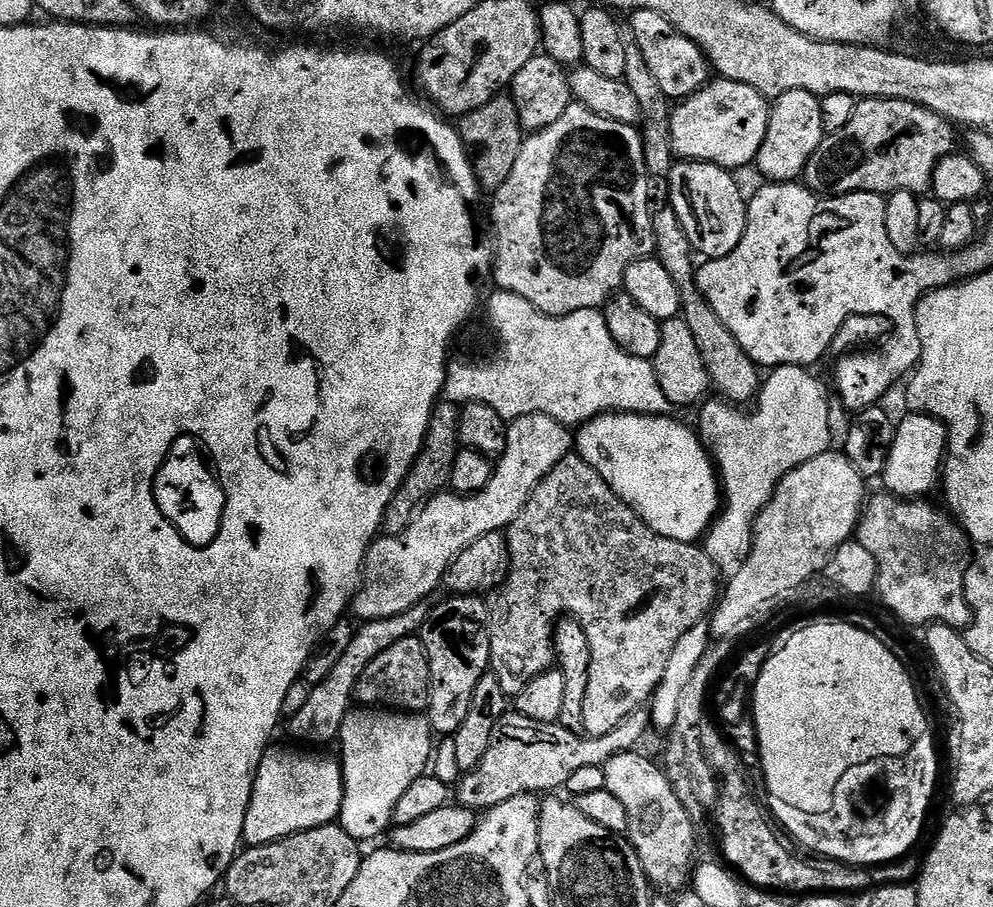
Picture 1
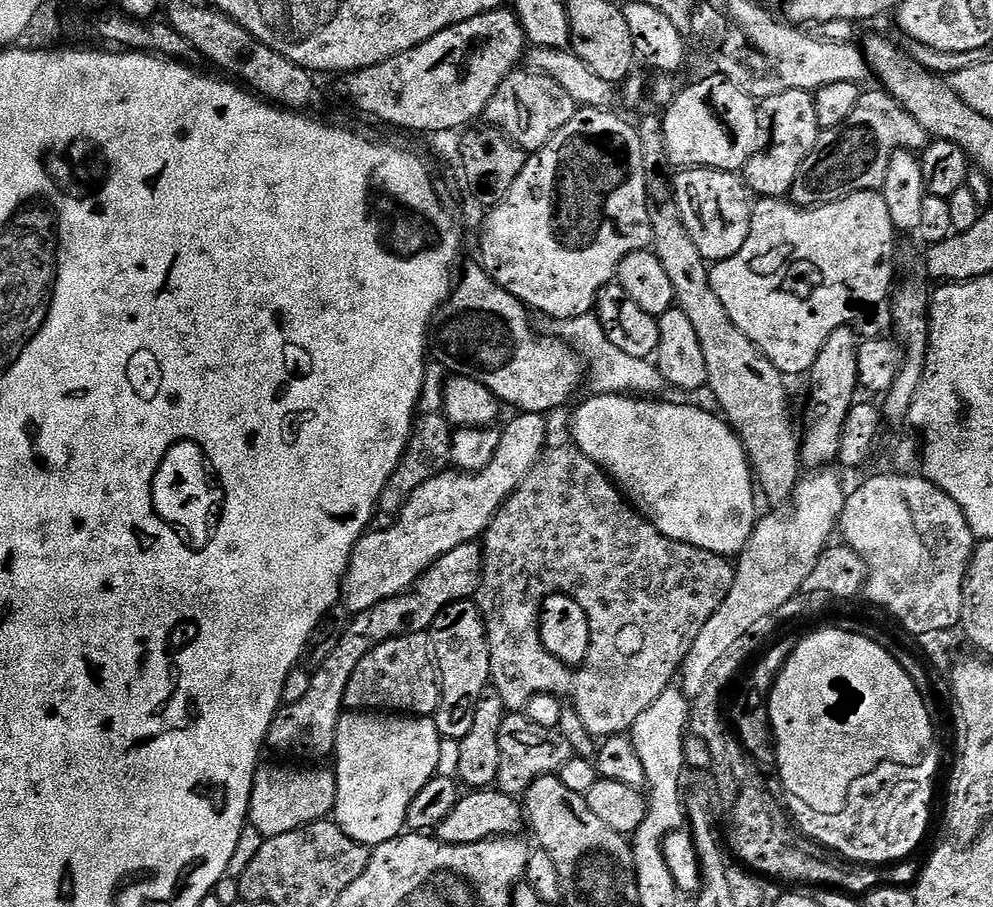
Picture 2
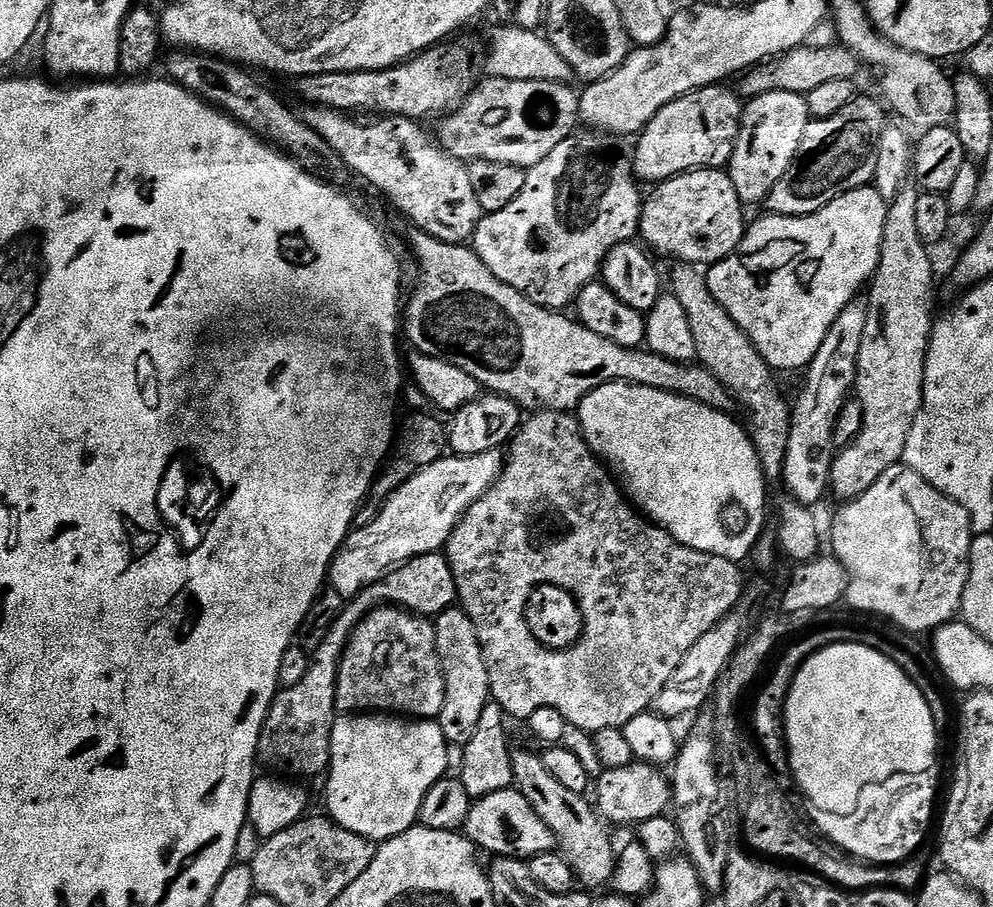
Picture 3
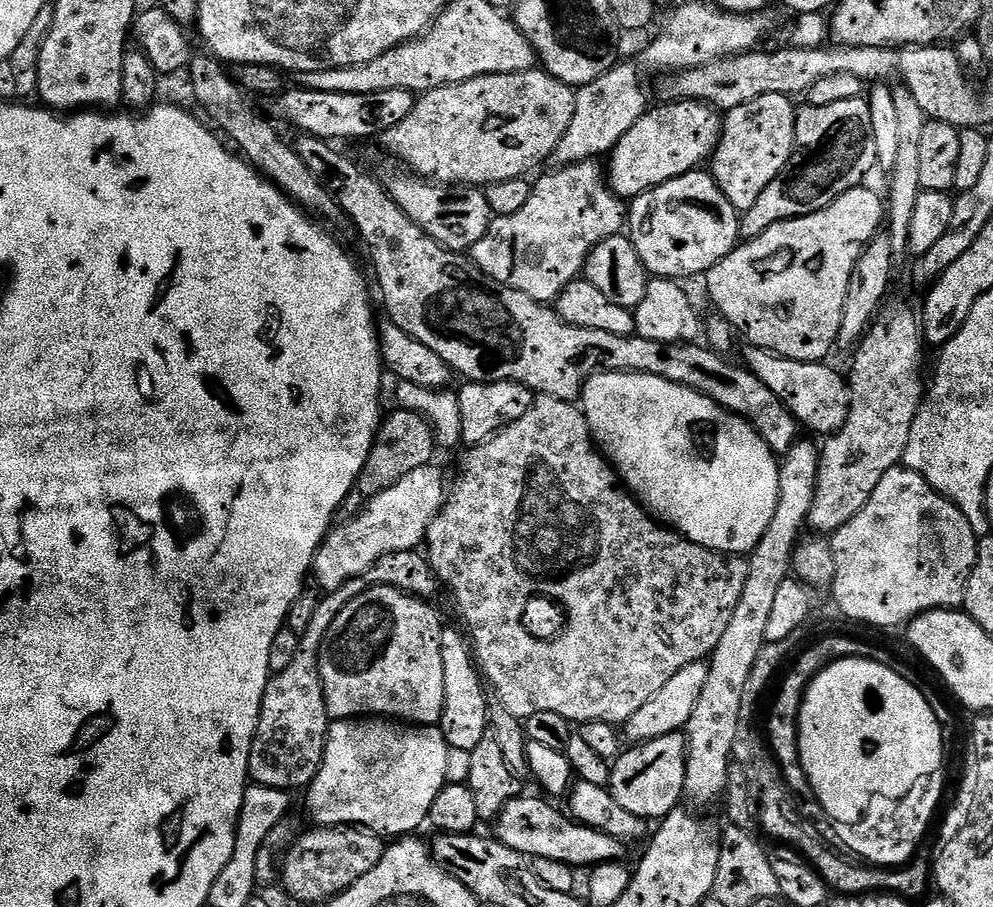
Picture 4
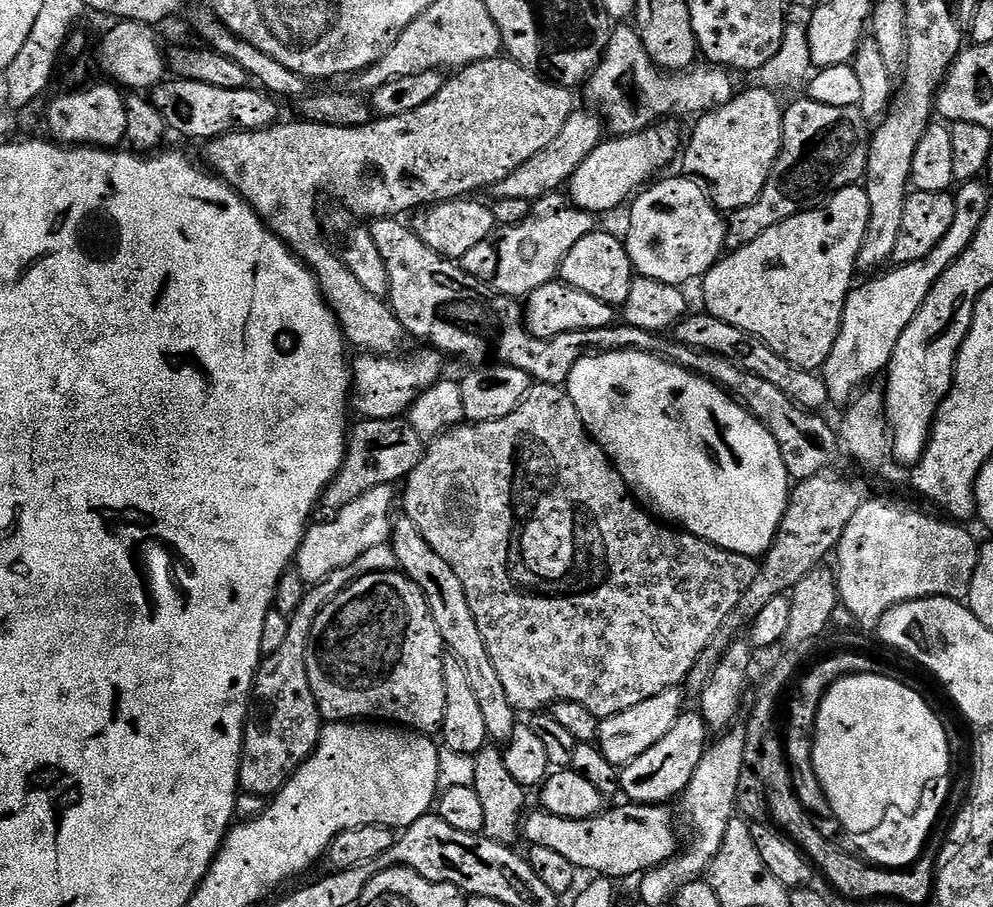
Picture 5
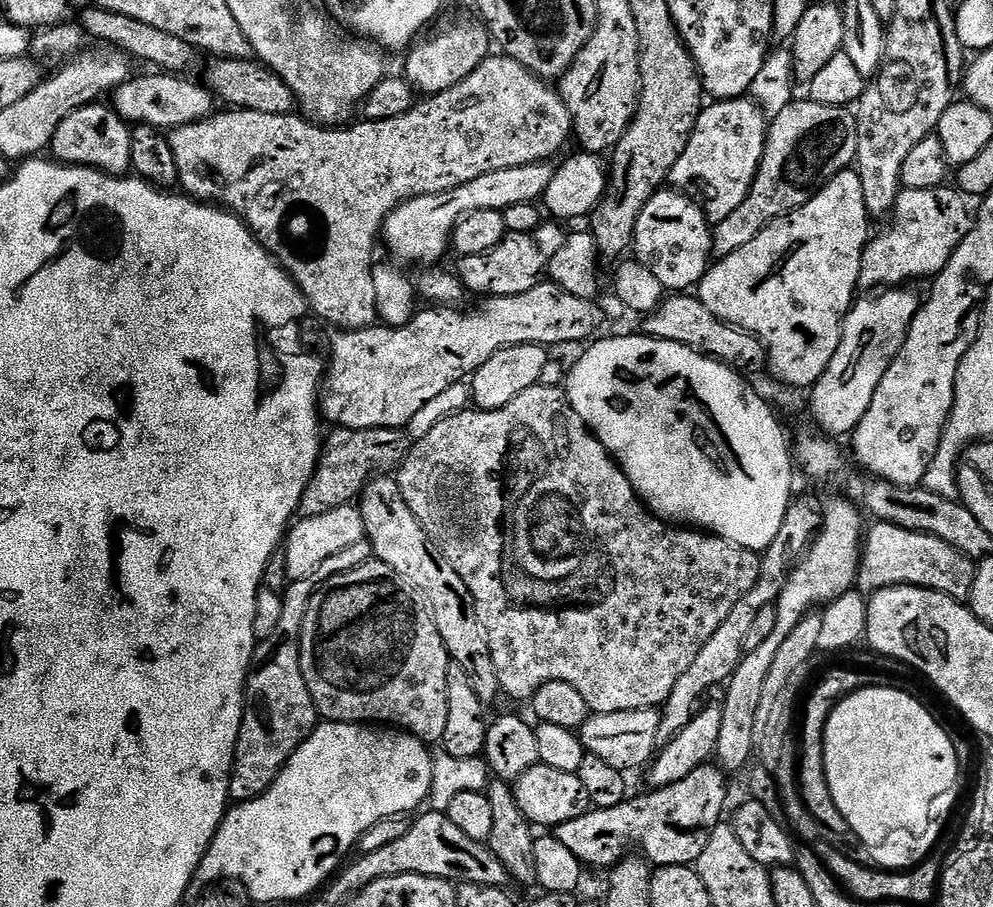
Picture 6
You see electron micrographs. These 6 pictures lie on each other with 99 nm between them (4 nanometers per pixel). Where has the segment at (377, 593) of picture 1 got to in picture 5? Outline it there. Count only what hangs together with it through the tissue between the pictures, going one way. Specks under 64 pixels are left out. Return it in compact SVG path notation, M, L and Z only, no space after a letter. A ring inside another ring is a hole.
M393 485L378 486L374 490L366 490L362 498L354 498L354 502L337 512L332 520L321 519L320 524L313 523L305 531L294 561L294 568L300 572L305 585L320 584L334 574L334 570L350 566L350 562L366 554L366 550L389 543L394 535L392 503L395 500L397 503L398 492Z

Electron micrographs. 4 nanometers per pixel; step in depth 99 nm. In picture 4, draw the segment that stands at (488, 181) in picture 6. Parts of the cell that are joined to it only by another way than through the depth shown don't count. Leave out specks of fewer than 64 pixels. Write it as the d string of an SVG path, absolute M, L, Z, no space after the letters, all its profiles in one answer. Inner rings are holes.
M617 63L615 68L602 74L602 78L576 92L574 118L570 118L570 130L566 130L562 142L558 142L554 153L555 163L567 166L607 157L622 134L626 134L626 130L630 130L634 122L644 116L649 104L639 70L632 64Z

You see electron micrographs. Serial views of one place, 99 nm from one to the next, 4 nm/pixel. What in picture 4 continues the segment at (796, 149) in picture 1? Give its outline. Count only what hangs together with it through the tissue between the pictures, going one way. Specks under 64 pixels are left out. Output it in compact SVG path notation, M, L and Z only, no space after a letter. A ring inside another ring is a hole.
M762 94L762 98L754 98L754 102L746 102L746 106L738 106L723 117L720 141L710 157L710 171L718 182L722 194L726 194L726 198L741 214L750 210L750 206L758 202L762 190L766 190L766 186L770 186L770 182L774 182L774 178L782 175L788 167L788 160L792 157L796 141L798 111L797 105L792 104L795 104L793 97L782 94Z

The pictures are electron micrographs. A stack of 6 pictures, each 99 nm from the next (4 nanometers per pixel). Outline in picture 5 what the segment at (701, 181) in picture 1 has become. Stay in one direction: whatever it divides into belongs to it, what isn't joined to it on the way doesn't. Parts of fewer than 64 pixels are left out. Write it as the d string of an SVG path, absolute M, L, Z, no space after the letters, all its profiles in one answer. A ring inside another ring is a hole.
M677 174L673 180L655 184L645 187L627 209L626 243L630 262L641 276L667 284L688 286L691 280L699 281L704 277L721 259L725 251L726 220L697 181Z

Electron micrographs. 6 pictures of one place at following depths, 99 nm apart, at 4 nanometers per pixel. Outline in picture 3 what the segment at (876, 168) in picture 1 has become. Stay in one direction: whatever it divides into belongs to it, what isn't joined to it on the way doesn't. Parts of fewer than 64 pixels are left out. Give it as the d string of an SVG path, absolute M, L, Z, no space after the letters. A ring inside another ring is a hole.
M857 98L828 118L809 119L796 163L770 190L766 208L773 216L812 216L834 198L871 185L875 178L879 138L886 127L884 112L872 100Z

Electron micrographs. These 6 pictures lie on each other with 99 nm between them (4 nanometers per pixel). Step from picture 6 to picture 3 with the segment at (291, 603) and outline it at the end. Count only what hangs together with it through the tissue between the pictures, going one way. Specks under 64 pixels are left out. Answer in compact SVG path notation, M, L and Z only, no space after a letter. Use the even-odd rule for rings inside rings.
M443 551L422 554L408 560L383 576L377 584L371 584L365 592L358 593L347 601L337 619L329 628L316 651L311 653L308 669L302 682L289 688L280 688L272 699L266 722L260 731L260 741L256 747L261 765L269 768L269 773L280 778L300 778L296 776L323 777L332 763L332 727L338 715L336 711L336 675L340 669L340 659L352 631L375 608L391 606L413 612L416 616L435 618L457 603L456 583L452 567Z

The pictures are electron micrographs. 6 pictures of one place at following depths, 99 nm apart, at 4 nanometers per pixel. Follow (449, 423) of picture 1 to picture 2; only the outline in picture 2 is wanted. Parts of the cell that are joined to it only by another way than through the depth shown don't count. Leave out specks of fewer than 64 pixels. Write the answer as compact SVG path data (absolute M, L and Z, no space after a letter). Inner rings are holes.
M442 414L421 415L415 421L412 437L408 440L408 449L404 452L403 458L400 459L400 465L396 467L380 495L380 503L371 522L371 527L375 531L381 532L390 527L392 521L406 506L410 494L414 494L414 490L418 490L418 486L422 486L422 482L426 482L431 476L438 476L442 472L449 471L452 463L450 442L453 431L452 425Z

